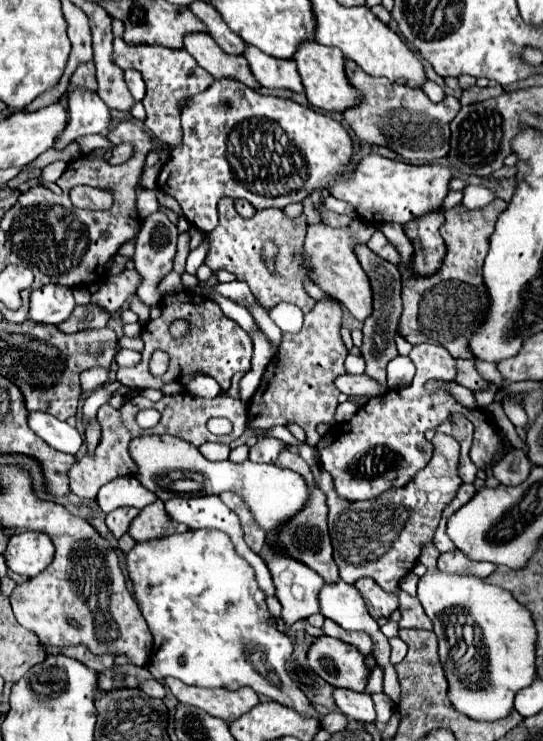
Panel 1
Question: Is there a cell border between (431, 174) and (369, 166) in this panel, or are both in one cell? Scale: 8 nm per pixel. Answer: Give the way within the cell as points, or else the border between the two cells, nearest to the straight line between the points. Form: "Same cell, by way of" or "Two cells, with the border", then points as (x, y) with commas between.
Same cell, by way of (380, 179)

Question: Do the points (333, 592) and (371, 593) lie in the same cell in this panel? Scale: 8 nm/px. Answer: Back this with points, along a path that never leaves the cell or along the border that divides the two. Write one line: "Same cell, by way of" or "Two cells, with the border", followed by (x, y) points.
Two cells, with the border (354, 585), (360, 592), (360, 595), (362, 595), (369, 614), (377, 620)

